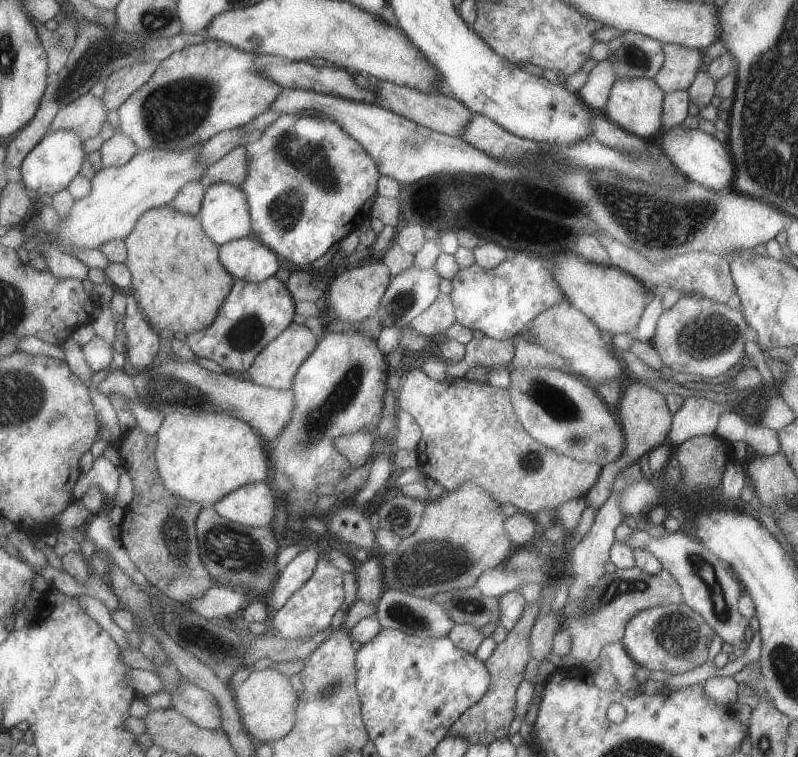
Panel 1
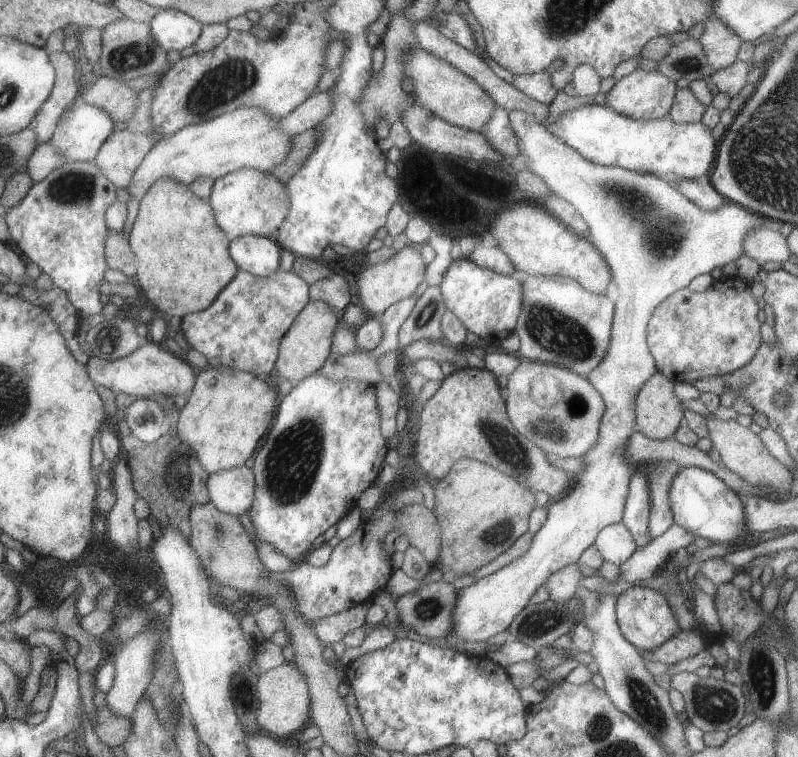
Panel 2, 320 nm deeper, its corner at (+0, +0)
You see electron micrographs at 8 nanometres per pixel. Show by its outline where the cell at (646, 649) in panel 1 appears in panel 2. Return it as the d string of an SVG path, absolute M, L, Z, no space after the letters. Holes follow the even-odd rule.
M641 586L627 588L625 592L621 592L617 596L615 619L623 638L635 649L641 650L641 652L643 650L645 652L655 650L665 640L669 640L669 638L679 634L679 631L681 631L664 596L651 588L643 588Z

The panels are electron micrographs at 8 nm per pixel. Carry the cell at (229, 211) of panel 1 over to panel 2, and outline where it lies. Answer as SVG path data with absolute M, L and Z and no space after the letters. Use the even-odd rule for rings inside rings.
M245 168L217 178L212 183L208 199L215 224L229 241L244 235L270 237L271 232L279 228L279 224L287 216L286 203L287 192L283 183L275 180L275 176Z

